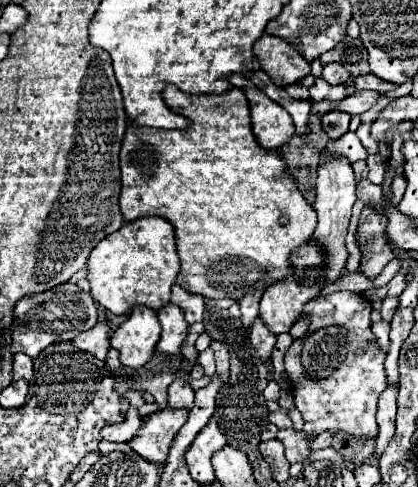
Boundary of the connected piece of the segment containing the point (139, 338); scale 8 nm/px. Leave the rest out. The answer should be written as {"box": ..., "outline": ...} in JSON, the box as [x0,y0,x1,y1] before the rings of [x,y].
{"box":[110,305,160,369],"outline":[[[136,305],[130,317],[112,333],[110,345],[120,353],[124,367],[138,369],[154,353],[160,337],[156,313],[144,305]]]}

